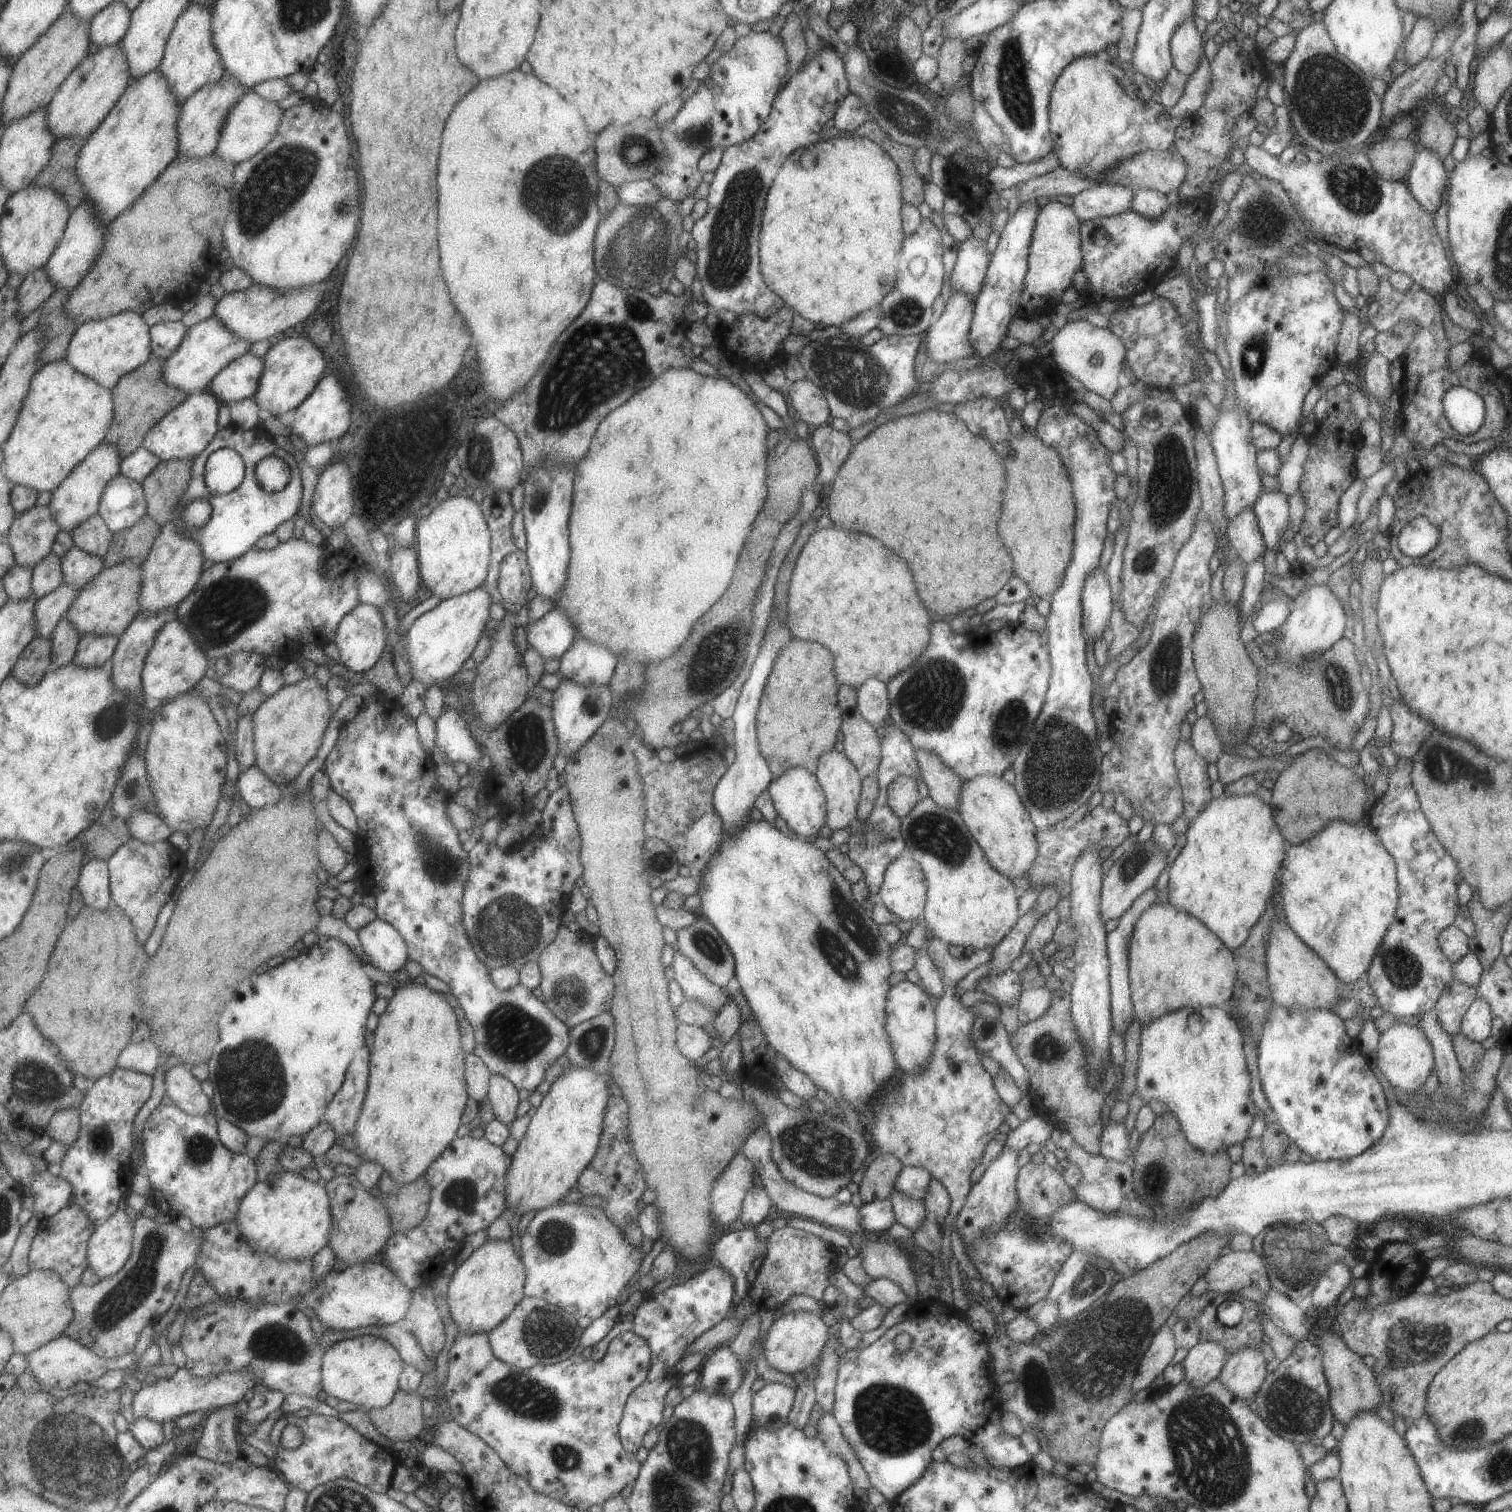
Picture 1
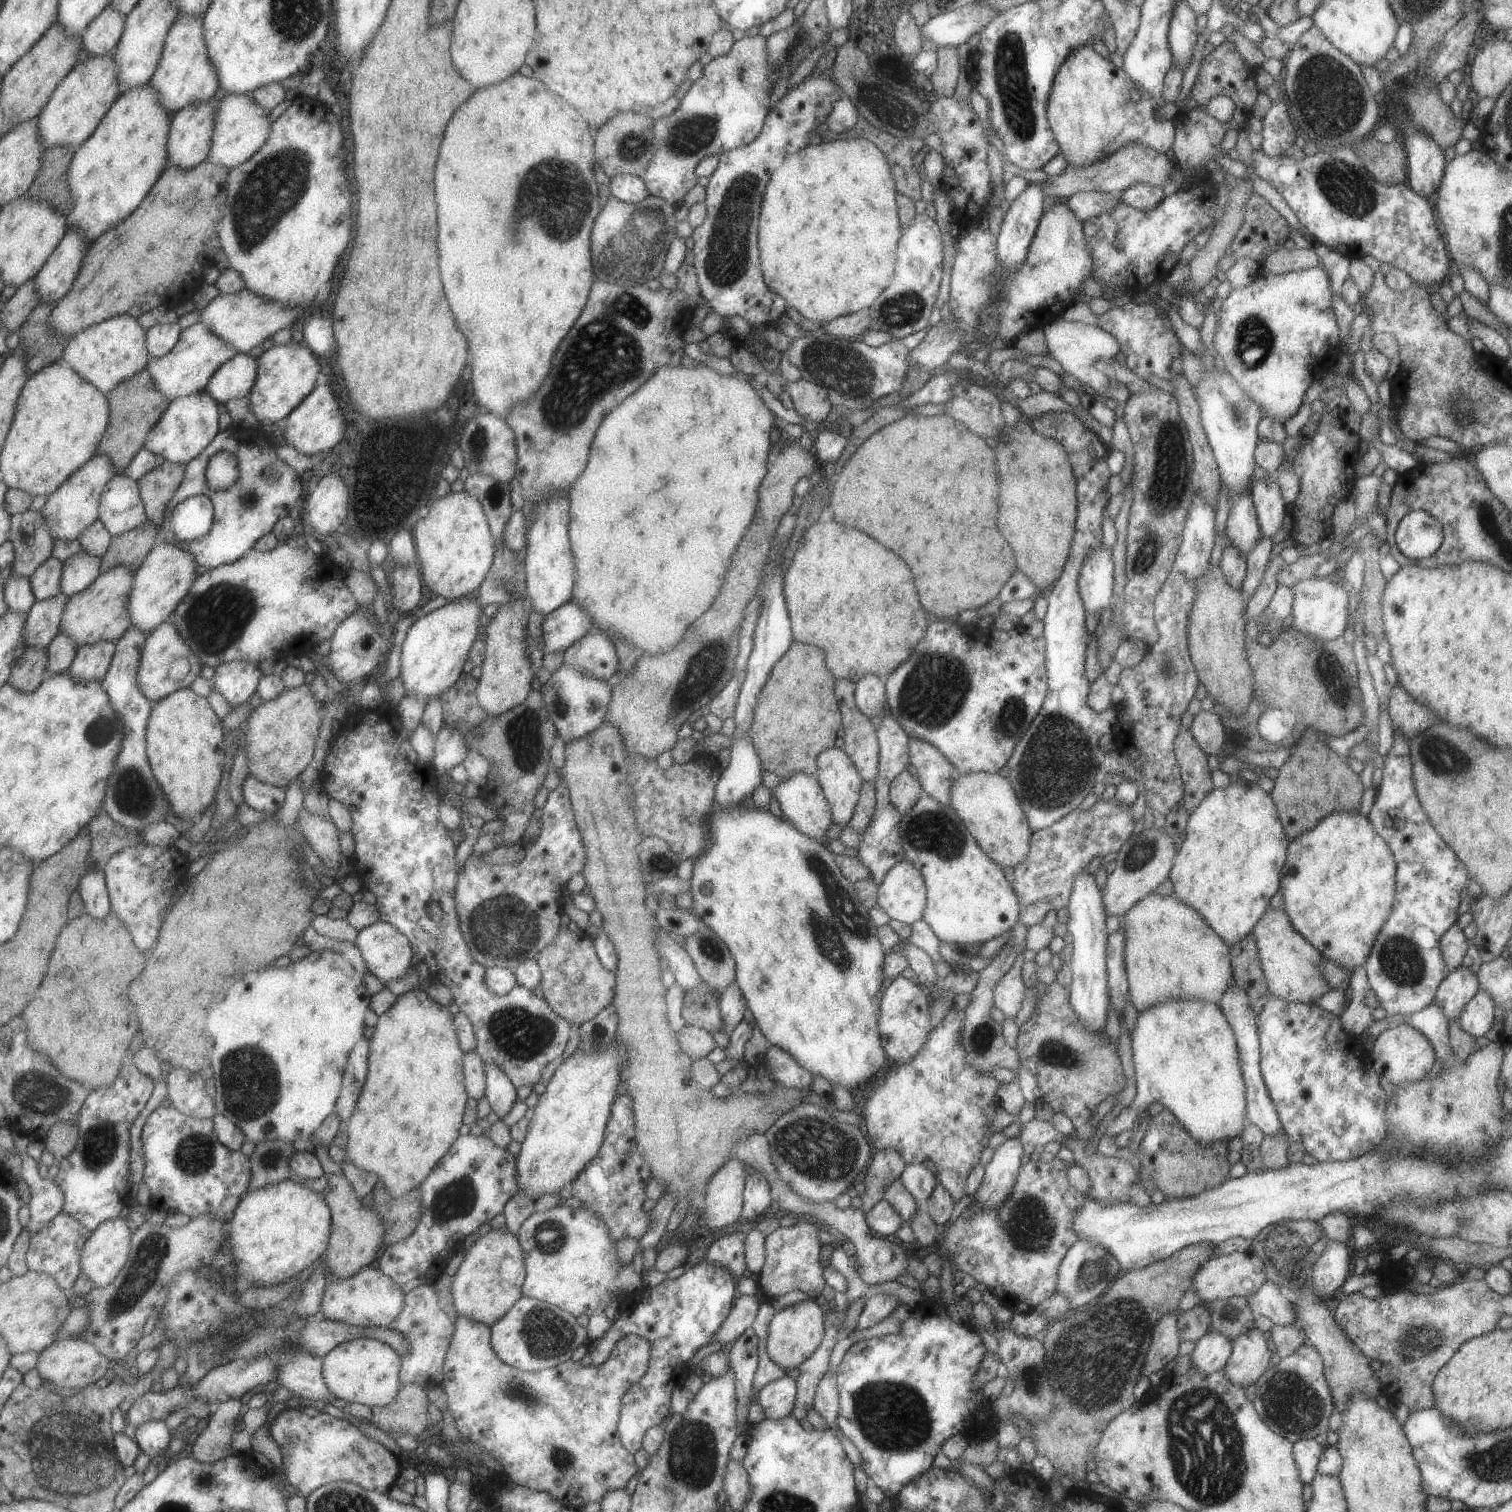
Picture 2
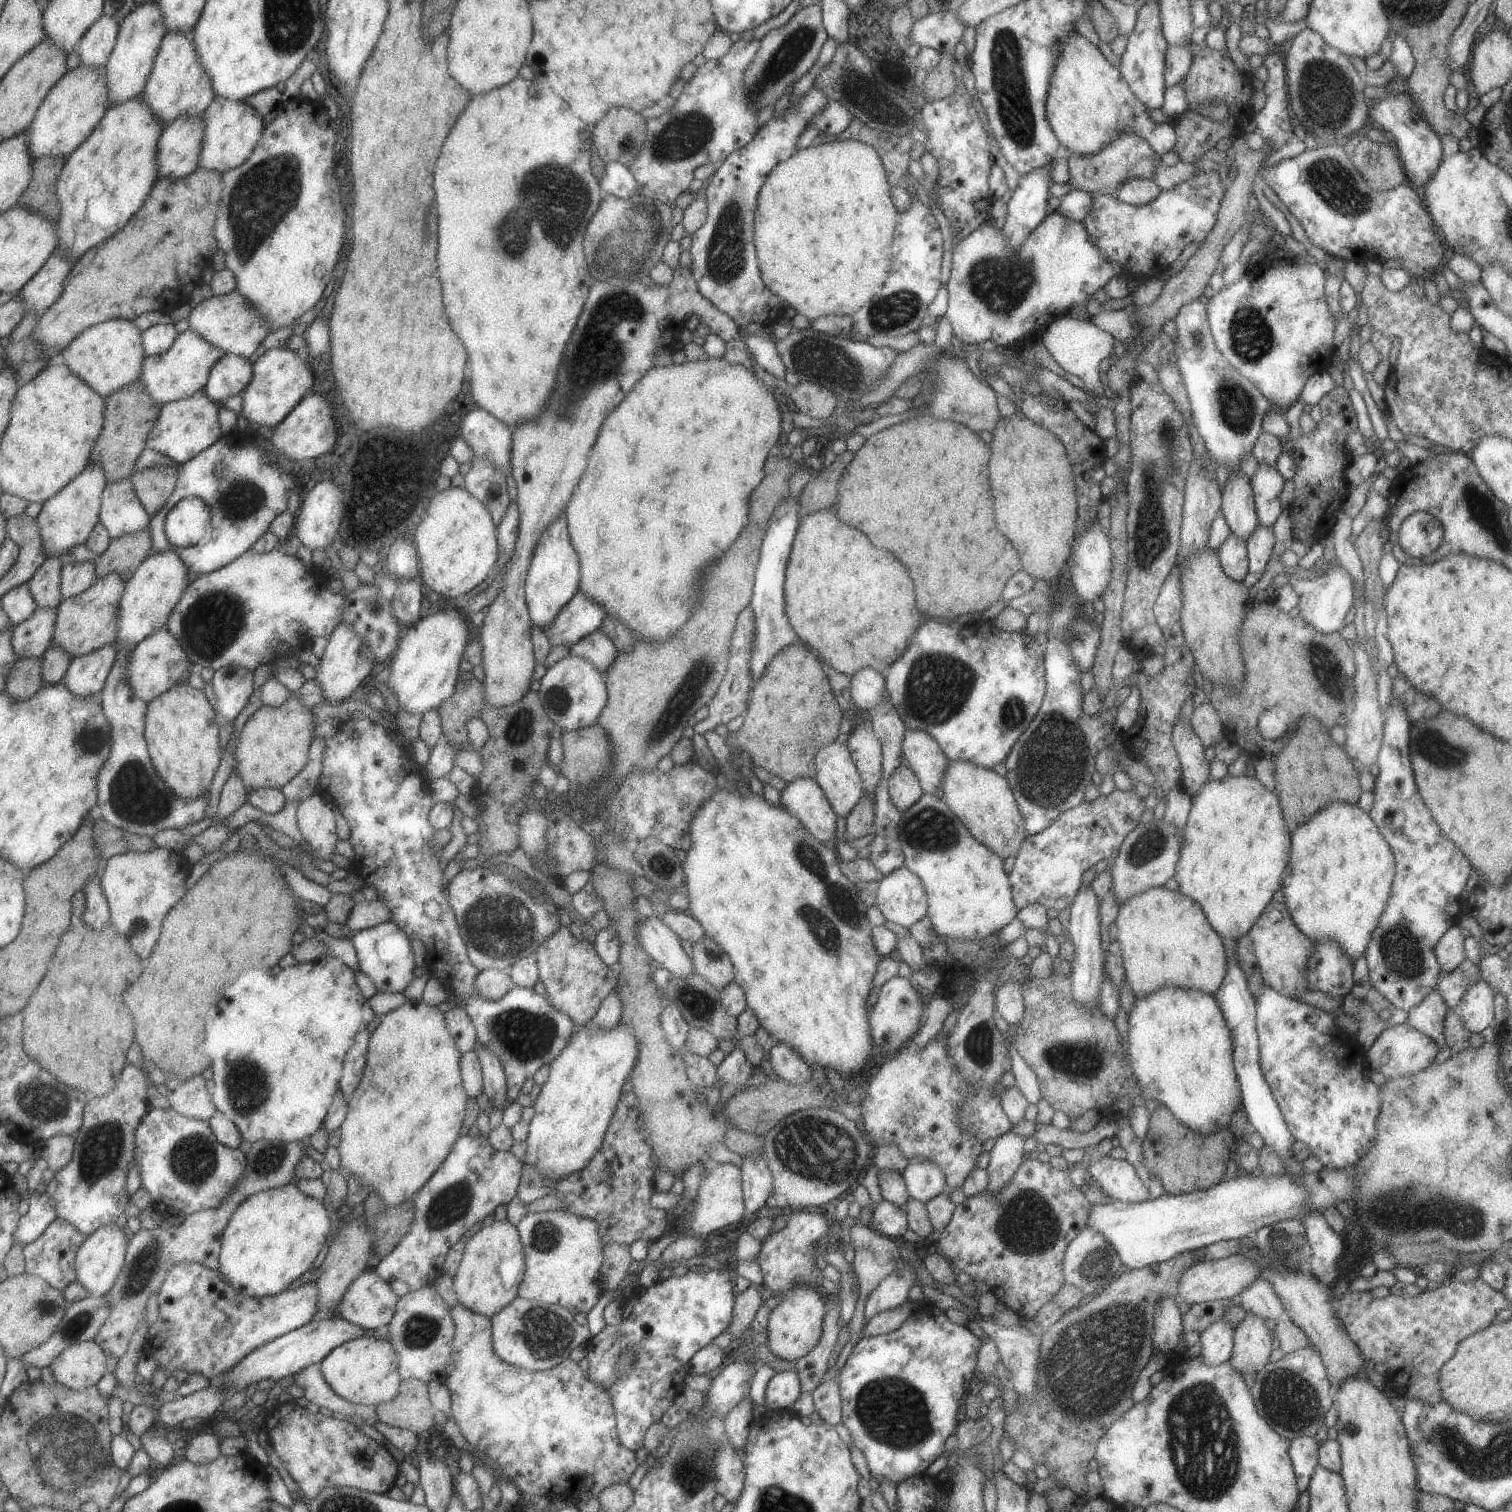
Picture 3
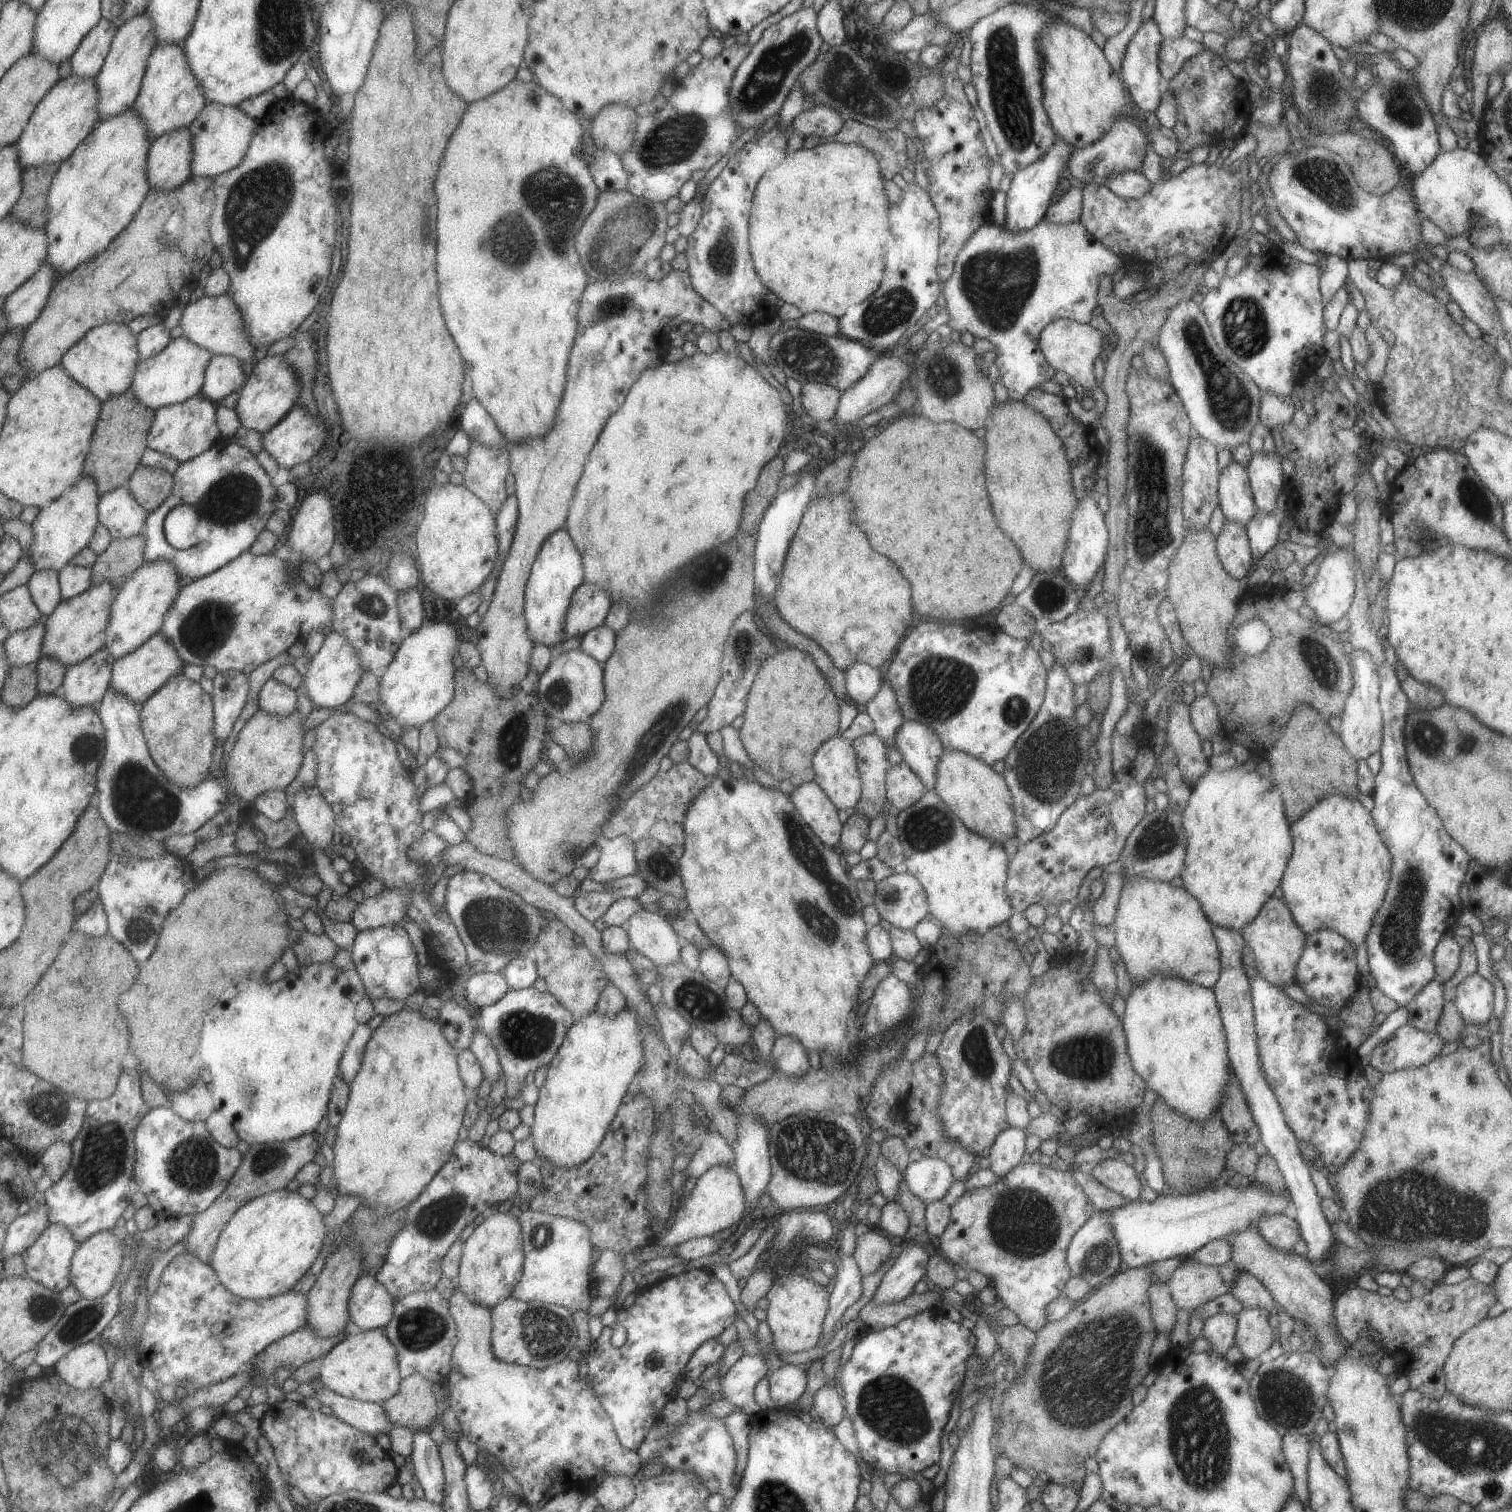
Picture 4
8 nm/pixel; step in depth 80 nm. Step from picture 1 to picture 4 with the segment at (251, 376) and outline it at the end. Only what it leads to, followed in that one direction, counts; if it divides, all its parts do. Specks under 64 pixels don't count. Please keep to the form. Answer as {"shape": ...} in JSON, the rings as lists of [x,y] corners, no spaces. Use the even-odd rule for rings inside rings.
{"shape":[[[213,355],[204,372],[204,386],[200,392],[210,401],[218,402],[238,391],[245,380],[240,360],[231,355]]]}

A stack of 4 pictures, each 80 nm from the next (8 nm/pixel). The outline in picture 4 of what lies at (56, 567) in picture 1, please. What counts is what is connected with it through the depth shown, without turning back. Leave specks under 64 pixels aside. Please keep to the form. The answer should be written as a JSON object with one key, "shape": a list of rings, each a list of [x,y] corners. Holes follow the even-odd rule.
{"shape":[[[53,569],[36,571],[28,582],[34,601],[43,615],[49,616],[64,599],[60,585],[60,572]]]}

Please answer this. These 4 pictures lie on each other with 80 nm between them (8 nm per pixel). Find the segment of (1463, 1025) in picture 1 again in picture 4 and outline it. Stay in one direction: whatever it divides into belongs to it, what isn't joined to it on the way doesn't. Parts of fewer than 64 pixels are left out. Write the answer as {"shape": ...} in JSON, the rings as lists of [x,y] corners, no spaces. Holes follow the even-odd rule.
{"shape":[[[1475,972],[1456,986],[1453,1002],[1472,1031],[1485,1026],[1492,1016],[1492,984]]]}

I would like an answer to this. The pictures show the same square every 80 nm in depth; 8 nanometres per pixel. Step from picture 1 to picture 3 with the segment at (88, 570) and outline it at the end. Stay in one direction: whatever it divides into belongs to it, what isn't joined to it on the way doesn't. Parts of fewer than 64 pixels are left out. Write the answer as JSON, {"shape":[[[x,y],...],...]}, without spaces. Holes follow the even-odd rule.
{"shape":[[[95,561],[63,564],[62,591],[64,598],[68,599],[87,589],[98,581]]]}

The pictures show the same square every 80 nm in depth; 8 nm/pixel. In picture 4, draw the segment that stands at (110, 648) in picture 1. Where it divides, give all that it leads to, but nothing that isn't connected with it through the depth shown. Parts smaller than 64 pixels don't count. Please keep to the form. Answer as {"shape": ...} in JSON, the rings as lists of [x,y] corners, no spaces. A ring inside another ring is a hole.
{"shape":[[[101,649],[68,668],[62,693],[74,709],[99,707],[111,688],[116,660],[109,649]]]}

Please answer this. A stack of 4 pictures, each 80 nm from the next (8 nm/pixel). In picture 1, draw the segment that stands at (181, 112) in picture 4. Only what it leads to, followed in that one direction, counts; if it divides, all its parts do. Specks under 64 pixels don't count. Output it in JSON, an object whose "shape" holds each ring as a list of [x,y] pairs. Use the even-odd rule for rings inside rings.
{"shape":[[[190,4],[188,9],[176,19],[176,25],[169,34],[164,57],[158,69],[161,76],[165,78],[165,82],[169,83],[169,90],[173,92],[177,102],[185,102],[197,90],[201,90],[205,86],[213,86],[213,82],[217,82],[219,78],[223,77],[221,58],[217,56],[217,52],[213,48],[212,34],[209,30],[210,19],[211,5]]]}

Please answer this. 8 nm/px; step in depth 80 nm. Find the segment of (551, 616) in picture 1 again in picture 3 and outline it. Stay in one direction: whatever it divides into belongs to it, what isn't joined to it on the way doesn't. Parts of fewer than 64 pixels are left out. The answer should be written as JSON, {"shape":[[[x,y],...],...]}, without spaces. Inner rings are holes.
{"shape":[[[577,591],[544,630],[551,646],[570,646],[598,630],[604,610],[587,595]]]}

